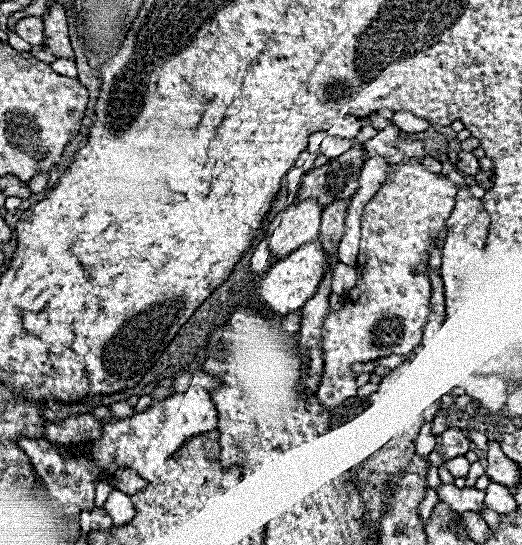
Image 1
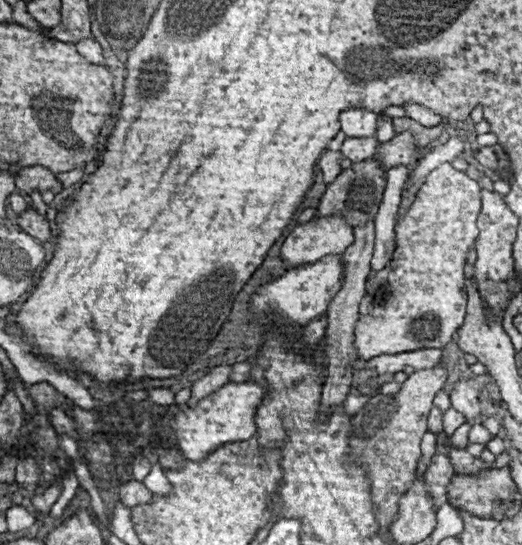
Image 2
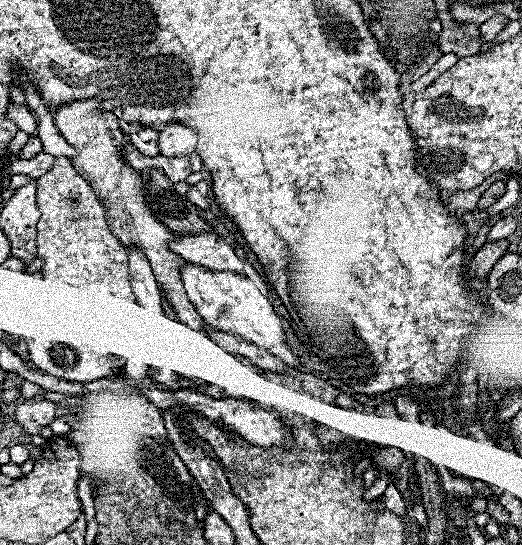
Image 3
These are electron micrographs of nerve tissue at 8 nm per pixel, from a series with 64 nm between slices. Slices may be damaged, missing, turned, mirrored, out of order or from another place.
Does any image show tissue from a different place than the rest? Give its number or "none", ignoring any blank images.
none

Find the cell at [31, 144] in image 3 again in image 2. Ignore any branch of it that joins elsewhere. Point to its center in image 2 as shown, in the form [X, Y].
[486, 156]

